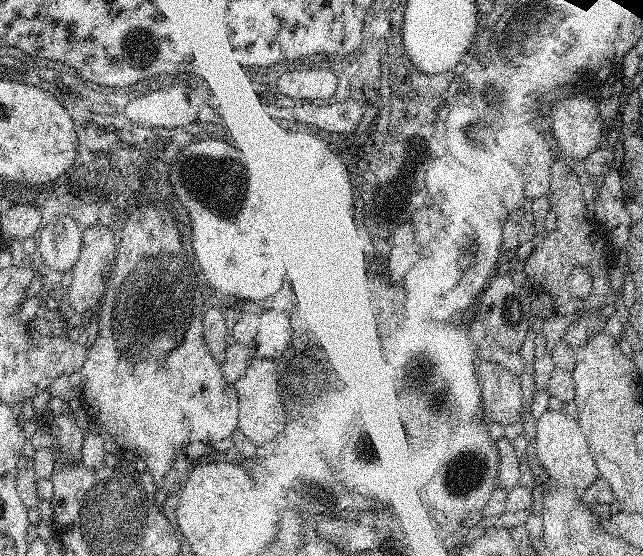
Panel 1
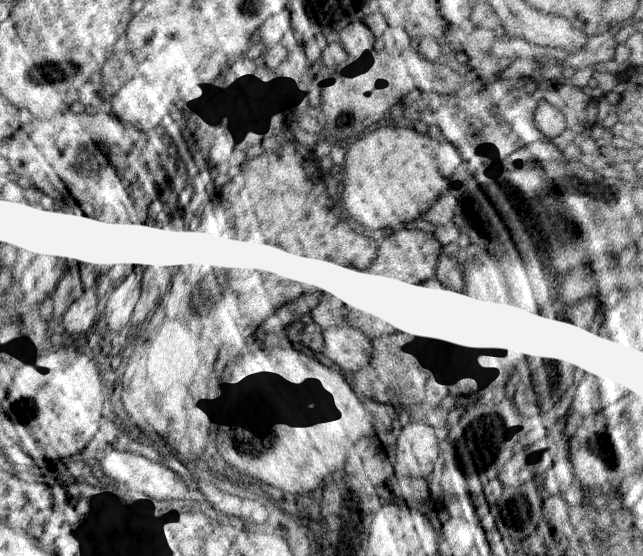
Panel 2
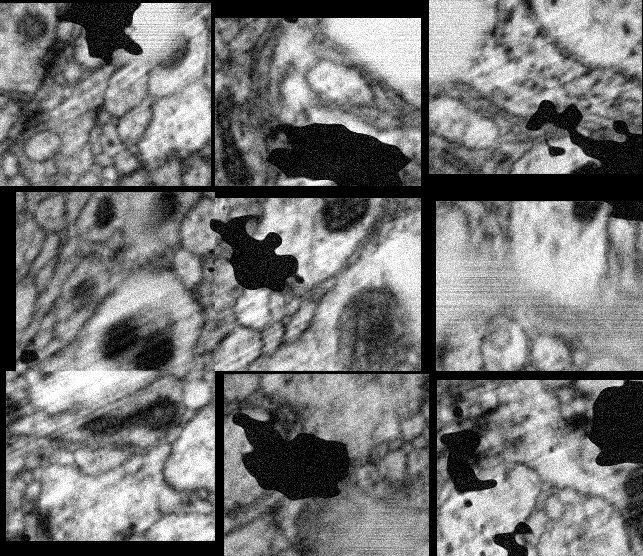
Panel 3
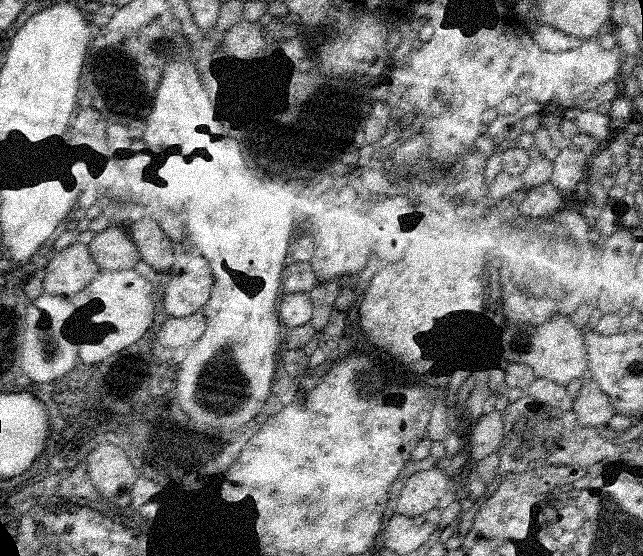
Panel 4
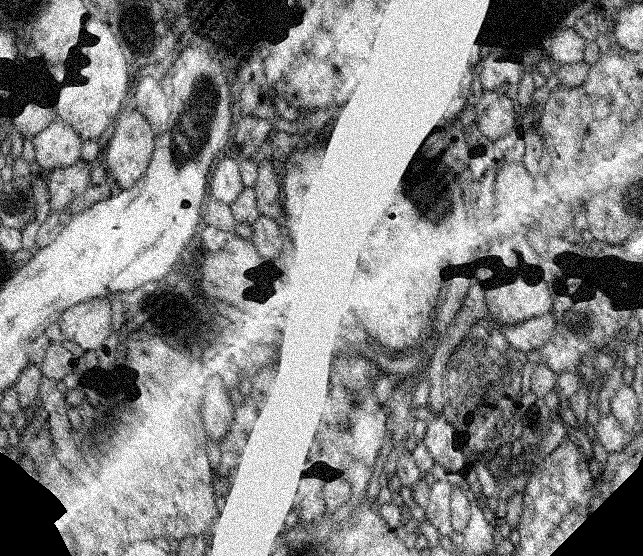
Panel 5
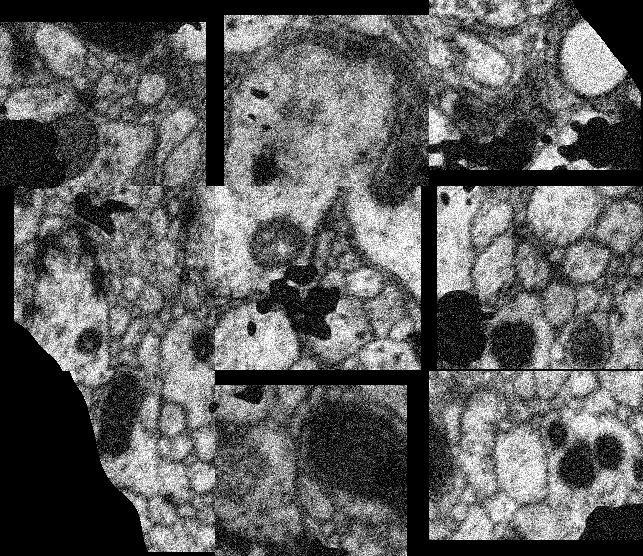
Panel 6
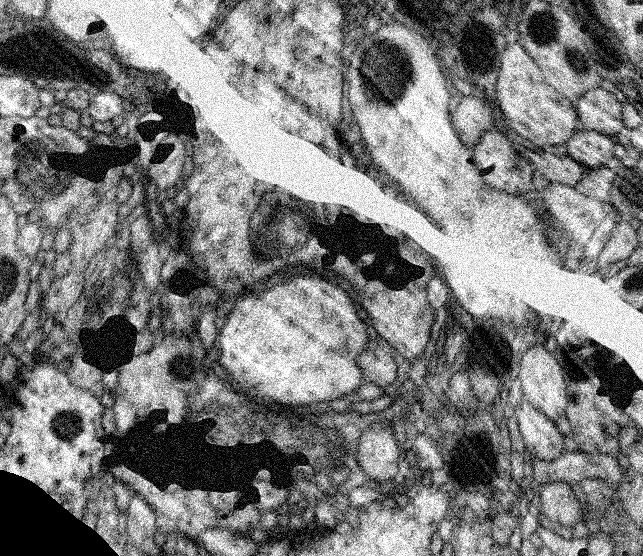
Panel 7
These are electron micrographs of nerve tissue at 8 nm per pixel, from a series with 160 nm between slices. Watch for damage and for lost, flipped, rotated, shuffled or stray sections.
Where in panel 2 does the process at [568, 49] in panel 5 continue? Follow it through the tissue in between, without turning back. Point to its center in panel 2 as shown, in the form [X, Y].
[83, 313]

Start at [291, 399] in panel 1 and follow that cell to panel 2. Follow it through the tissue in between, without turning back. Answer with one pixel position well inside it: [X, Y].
[402, 363]

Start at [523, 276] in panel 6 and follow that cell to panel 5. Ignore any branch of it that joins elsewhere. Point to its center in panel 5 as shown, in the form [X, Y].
[66, 185]

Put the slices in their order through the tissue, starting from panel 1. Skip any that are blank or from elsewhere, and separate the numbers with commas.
1, 3, 2, 6, 7, 4, 5

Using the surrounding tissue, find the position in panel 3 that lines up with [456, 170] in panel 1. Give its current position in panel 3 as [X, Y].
[184, 104]

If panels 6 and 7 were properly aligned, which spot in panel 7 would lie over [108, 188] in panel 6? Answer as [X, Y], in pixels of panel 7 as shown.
[88, 236]

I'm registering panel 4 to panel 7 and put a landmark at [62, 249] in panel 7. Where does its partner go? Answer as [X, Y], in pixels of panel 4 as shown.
[558, 482]

